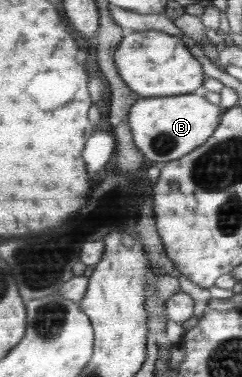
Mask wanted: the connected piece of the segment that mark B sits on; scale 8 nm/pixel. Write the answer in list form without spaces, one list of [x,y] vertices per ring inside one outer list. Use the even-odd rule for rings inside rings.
[[[183,93],[176,97],[152,97],[138,99],[131,107],[128,118],[133,142],[152,163],[163,165],[180,160],[196,148],[200,148],[221,123],[222,107],[216,107],[204,99],[204,95]]]

